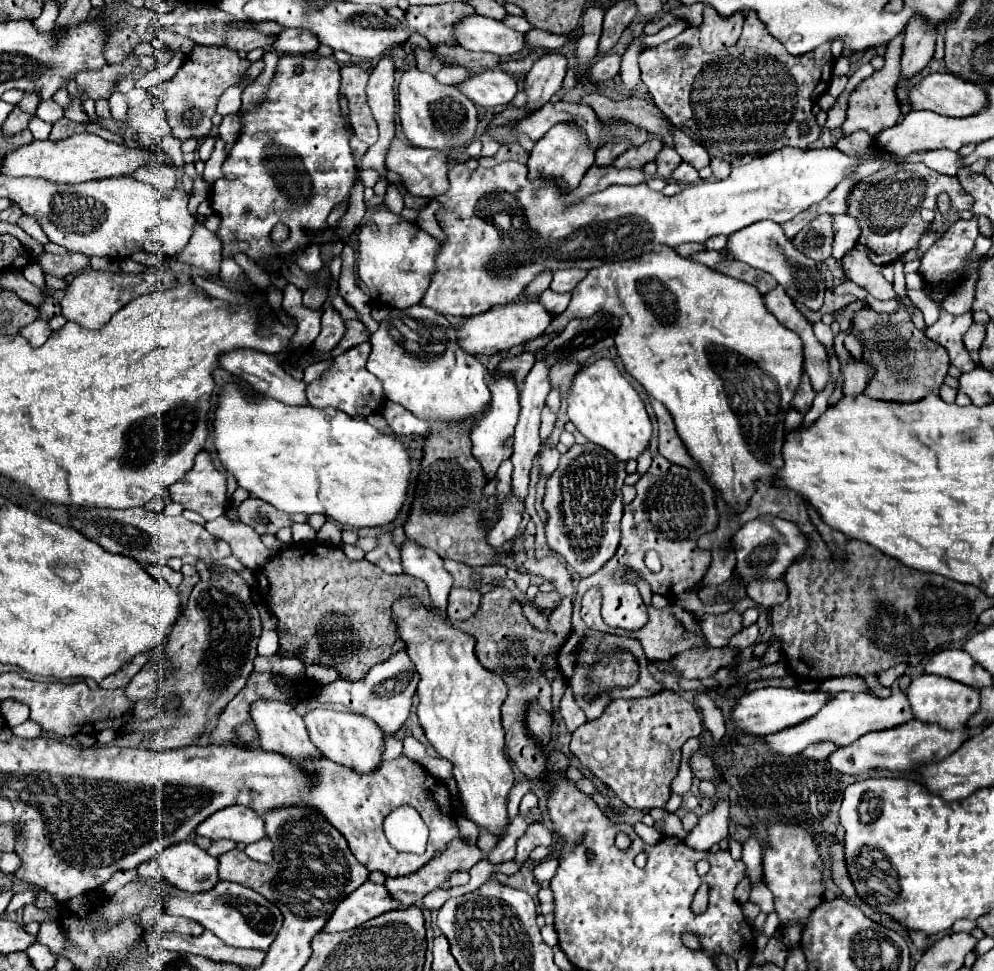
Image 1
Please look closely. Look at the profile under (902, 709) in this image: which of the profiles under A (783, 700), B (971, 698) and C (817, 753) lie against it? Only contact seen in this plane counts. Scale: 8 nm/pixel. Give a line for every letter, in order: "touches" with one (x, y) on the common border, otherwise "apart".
A: touches (799, 722)
B: touches (909, 705)
C: touches (816, 743)

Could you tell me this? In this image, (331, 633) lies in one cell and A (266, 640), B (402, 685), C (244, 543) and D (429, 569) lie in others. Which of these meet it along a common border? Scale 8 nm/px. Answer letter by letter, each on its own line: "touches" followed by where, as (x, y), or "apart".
A: touches (279, 639)
B: touches (371, 668)
C: touches (265, 564)
D: touches (425, 585)

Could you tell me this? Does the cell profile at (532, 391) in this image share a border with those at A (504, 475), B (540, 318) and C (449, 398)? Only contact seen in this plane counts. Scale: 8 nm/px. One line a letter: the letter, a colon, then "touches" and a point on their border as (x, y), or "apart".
A: touches (511, 472)
B: apart
C: apart

